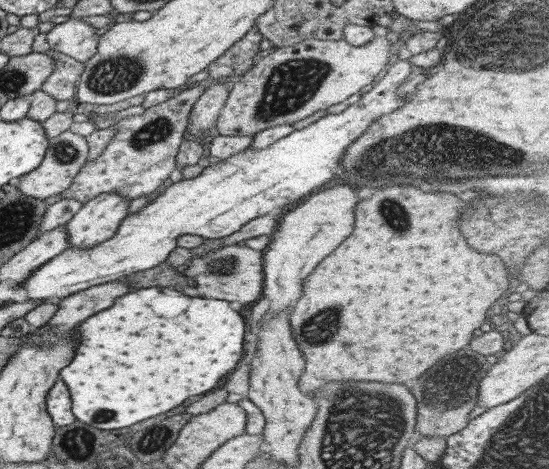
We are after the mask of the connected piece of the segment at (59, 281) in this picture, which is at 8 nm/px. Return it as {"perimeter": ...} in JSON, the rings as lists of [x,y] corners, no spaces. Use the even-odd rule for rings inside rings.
{"perimeter":[[[399,59],[391,63],[375,82],[364,90],[358,101],[339,113],[325,114],[306,127],[293,130],[281,139],[275,139],[265,149],[245,147],[243,151],[231,157],[225,157],[215,164],[209,163],[209,166],[203,168],[201,173],[194,178],[183,178],[172,183],[154,200],[143,205],[138,213],[127,215],[117,226],[113,237],[107,241],[101,241],[95,247],[87,247],[87,249],[67,247],[53,259],[45,261],[35,271],[31,271],[29,277],[19,285],[26,289],[26,299],[45,298],[49,301],[59,301],[85,288],[123,279],[129,274],[148,270],[165,262],[169,252],[176,247],[177,236],[187,234],[203,239],[221,239],[235,233],[245,222],[267,215],[275,207],[300,202],[309,191],[340,175],[339,161],[345,148],[361,136],[373,120],[383,114],[391,113],[395,107],[403,103],[403,99],[407,99],[407,94],[399,96],[397,87],[409,78],[409,65],[407,60]]]}

